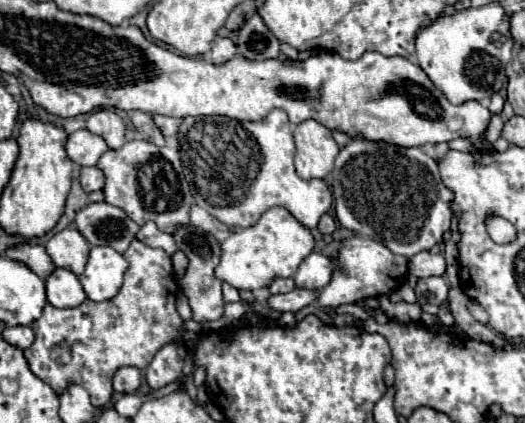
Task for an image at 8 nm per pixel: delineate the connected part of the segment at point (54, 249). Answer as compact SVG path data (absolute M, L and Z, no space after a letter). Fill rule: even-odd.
M67 227L47 241L45 251L55 267L69 269L75 275L81 275L87 265L89 243L75 227Z

